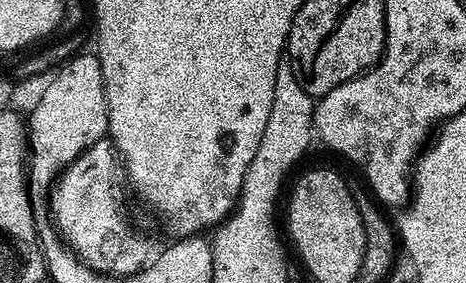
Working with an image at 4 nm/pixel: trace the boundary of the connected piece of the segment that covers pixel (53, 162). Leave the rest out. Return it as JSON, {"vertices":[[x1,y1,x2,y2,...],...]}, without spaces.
{"vertices":[[79,52,67,59,53,71,50,83,42,90,34,111,28,117,28,185,31,195,45,195,48,187,57,179,60,171,71,158,80,156,89,146,103,141,107,137,108,104,104,92,104,76,100,68,97,53]]}

